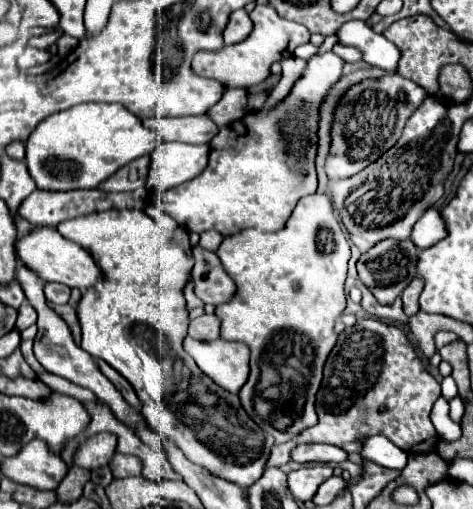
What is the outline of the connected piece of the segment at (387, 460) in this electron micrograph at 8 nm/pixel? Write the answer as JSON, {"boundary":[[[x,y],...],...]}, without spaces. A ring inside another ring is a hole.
{"boundary":[[[384,436],[364,438],[362,448],[360,448],[360,456],[364,460],[370,458],[370,462],[376,462],[376,464],[380,464],[384,468],[392,468],[392,470],[402,470],[408,462],[408,454],[404,454],[404,450],[394,446]]]}

